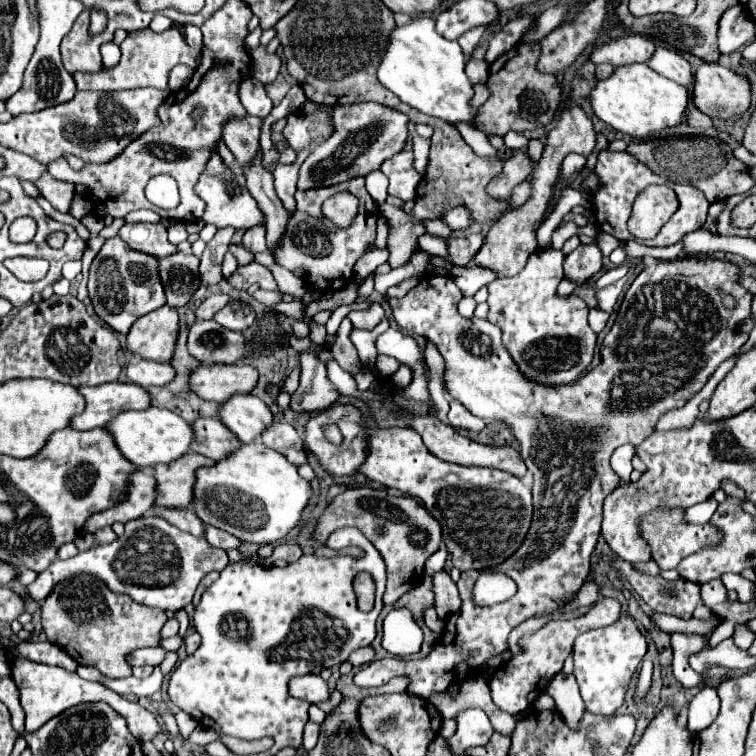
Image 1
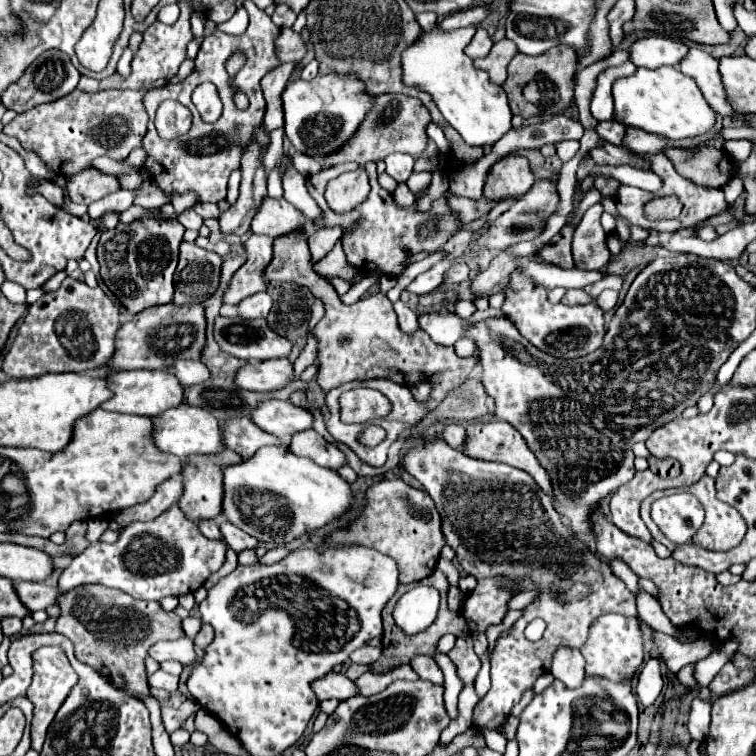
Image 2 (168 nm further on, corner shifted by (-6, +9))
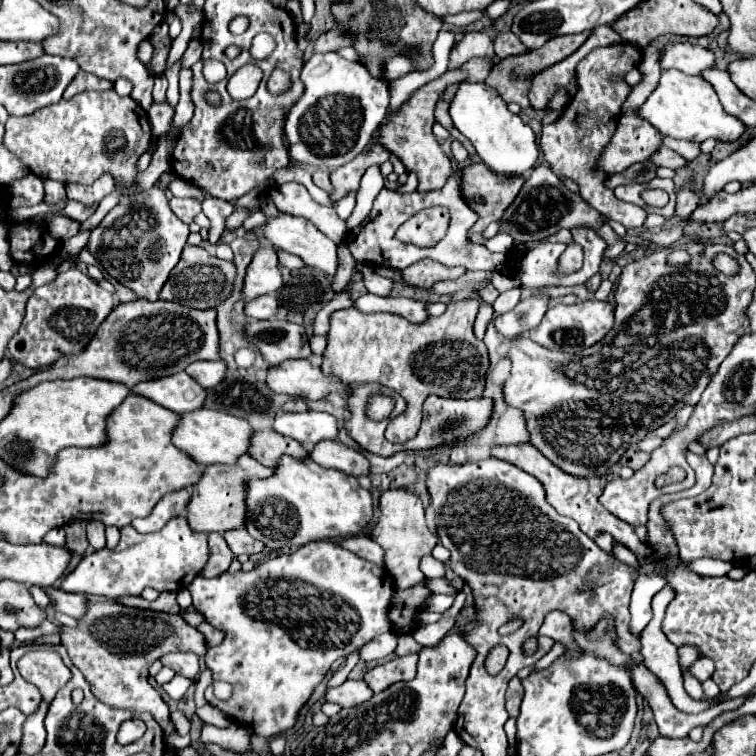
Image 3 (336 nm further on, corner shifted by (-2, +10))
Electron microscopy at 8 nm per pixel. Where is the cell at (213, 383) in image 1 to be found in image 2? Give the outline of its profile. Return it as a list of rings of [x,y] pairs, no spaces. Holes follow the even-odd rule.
[[[267,359],[243,365],[235,383],[247,391],[275,391],[293,379],[293,365],[289,359]]]

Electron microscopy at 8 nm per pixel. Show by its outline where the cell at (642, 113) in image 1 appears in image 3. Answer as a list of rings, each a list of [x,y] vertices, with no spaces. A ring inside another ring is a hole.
[[[663,70],[657,88],[651,92],[647,102],[639,108],[639,116],[651,122],[663,136],[703,142],[715,138],[719,142],[735,142],[743,136],[745,124],[731,114],[725,114],[717,92],[701,76],[687,76],[679,70]]]

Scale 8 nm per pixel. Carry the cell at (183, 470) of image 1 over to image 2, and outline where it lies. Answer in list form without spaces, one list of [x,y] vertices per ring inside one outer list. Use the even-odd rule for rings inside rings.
[[[221,451],[221,455],[195,455],[193,459],[189,459],[187,465],[183,465],[181,469],[181,477],[183,477],[183,487],[185,493],[179,499],[179,507],[181,511],[187,515],[187,519],[199,523],[203,519],[213,519],[221,513],[221,497],[223,497],[223,473],[221,467],[223,465],[231,465],[231,463],[239,463],[241,457],[235,451]]]

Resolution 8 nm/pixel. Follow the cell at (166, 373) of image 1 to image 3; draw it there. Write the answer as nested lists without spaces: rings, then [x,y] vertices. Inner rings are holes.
[[[193,362],[189,370],[185,370],[189,376],[193,376],[203,388],[213,388],[219,382],[223,382],[227,374],[225,362]]]

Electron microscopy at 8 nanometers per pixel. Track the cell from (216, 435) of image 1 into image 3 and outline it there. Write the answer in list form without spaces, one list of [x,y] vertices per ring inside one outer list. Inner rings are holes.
[[[257,430],[251,438],[249,456],[259,460],[263,466],[275,468],[281,456],[309,460],[309,450],[303,444],[295,442],[293,438],[285,438],[277,434],[275,430]]]

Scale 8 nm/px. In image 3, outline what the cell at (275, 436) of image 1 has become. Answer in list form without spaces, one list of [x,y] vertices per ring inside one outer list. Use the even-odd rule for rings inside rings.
[[[335,440],[319,442],[313,448],[311,458],[317,464],[325,466],[325,468],[341,470],[341,472],[345,472],[349,476],[355,476],[355,478],[363,476],[363,474],[369,474],[369,468],[371,468],[369,460],[361,452],[349,448],[349,446],[341,444],[341,442],[335,442]]]

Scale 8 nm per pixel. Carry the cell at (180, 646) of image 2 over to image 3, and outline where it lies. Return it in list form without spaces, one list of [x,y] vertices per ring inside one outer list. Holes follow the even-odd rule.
[[[171,652],[161,658],[163,666],[169,666],[177,674],[193,680],[199,674],[199,656],[193,652]]]

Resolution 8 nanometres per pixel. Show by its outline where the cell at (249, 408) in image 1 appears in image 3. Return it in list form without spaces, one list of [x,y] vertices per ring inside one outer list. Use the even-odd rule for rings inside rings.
[[[301,412],[301,414],[281,414],[275,418],[273,428],[289,436],[301,444],[309,444],[313,448],[317,442],[323,440],[335,440],[339,434],[337,418],[327,412]]]

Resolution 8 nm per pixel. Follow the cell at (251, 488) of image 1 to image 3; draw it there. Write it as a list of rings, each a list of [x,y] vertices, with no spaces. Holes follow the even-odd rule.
[[[281,458],[279,468],[275,468],[275,476],[265,480],[251,480],[247,484],[247,532],[261,540],[267,548],[291,548],[305,546],[315,540],[339,540],[357,536],[365,530],[365,526],[373,518],[373,498],[371,492],[361,488],[357,478],[347,476],[339,470],[323,468],[311,460],[295,460]]]

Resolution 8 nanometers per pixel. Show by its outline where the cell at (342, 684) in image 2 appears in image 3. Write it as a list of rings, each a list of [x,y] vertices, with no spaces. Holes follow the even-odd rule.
[[[345,680],[345,684],[331,688],[327,692],[327,700],[339,704],[341,708],[353,708],[361,702],[367,702],[373,696],[373,690],[363,680]]]

